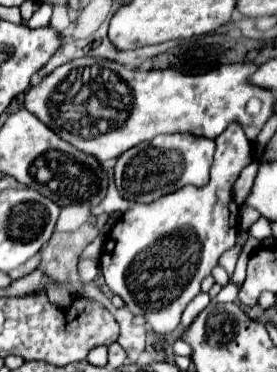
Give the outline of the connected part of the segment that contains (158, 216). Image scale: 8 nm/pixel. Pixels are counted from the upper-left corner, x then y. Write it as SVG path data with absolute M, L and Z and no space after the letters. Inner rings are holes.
M232 123L222 135L216 137L216 153L210 165L208 185L186 185L170 195L162 195L150 205L136 203L112 227L100 259L100 269L106 285L114 295L122 297L122 301L134 315L142 315L150 329L154 329L156 333L170 333L178 327L182 311L200 293L200 281L218 265L220 255L236 243L240 207L232 197L232 185L238 179L240 171L250 163L252 143L246 139L242 127L238 123Z

